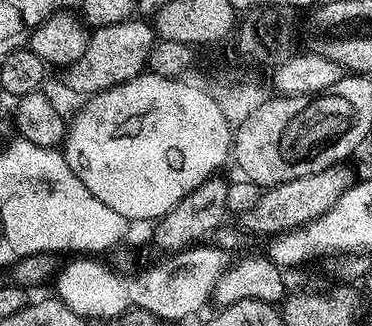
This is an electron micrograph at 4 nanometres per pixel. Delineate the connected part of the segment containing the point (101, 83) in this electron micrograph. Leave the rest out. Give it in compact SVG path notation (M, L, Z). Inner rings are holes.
M122 24L107 26L99 30L99 33L90 33L87 49L83 56L75 60L75 64L64 67L65 82L77 94L92 96L110 90L112 86L123 84L139 75L148 67L149 57L155 41L155 30L149 26L131 26Z

